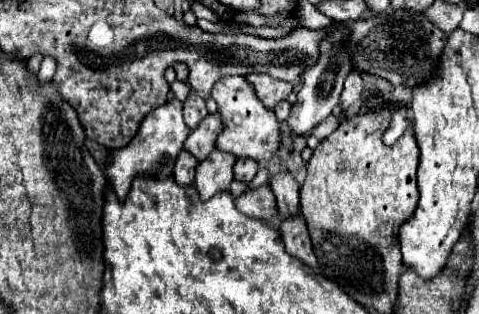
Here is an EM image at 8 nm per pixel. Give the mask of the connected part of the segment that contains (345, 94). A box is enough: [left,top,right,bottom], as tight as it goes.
[339,70,362,117]

